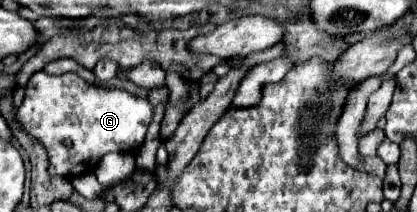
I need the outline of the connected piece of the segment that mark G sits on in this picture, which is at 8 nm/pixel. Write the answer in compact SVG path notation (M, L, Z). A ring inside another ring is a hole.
M36 72L26 84L26 96L18 108L18 116L26 116L26 130L46 146L50 174L74 176L82 170L84 174L92 174L100 158L108 152L136 152L154 120L154 104L122 88L88 84L76 72L60 76ZM64 140L72 140L70 150L64 148Z

